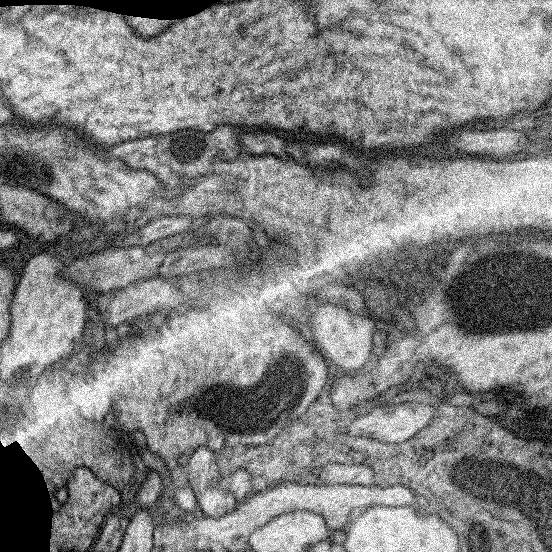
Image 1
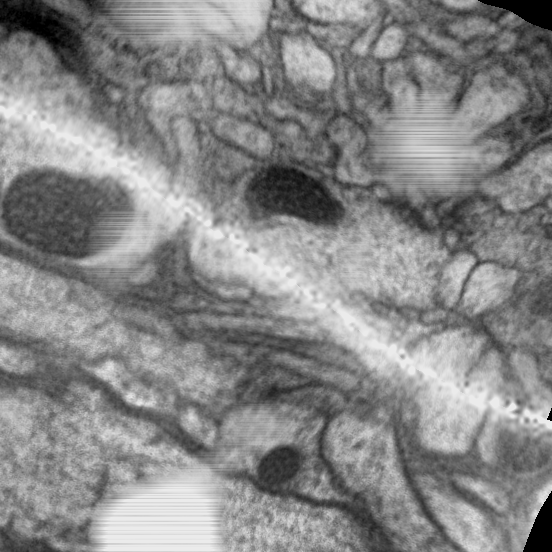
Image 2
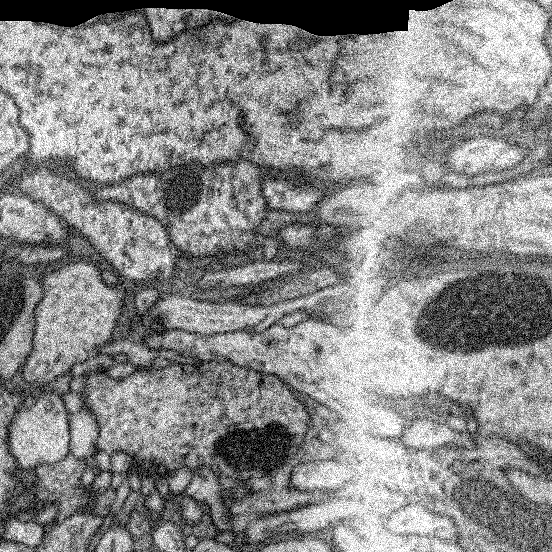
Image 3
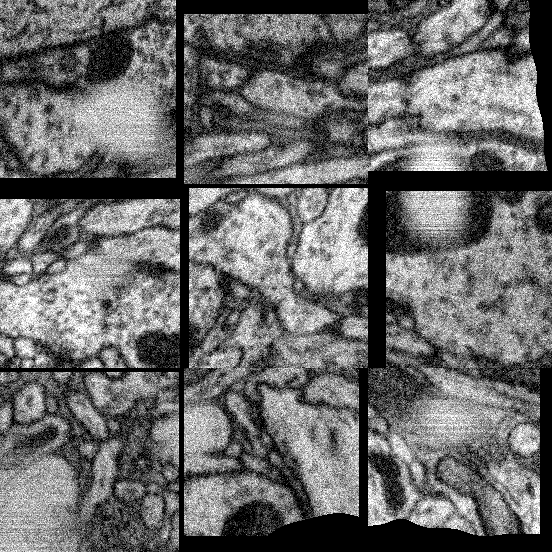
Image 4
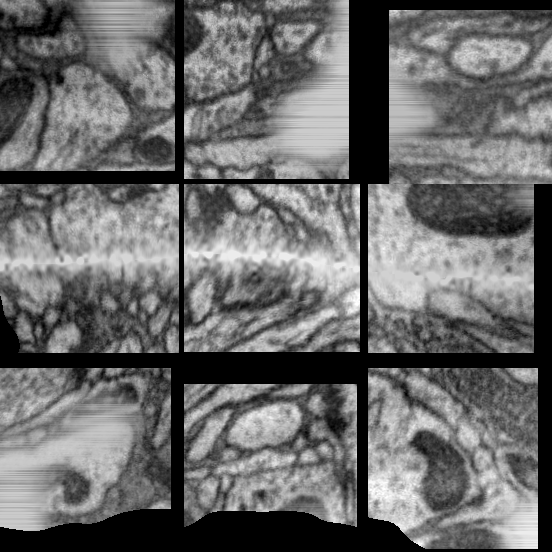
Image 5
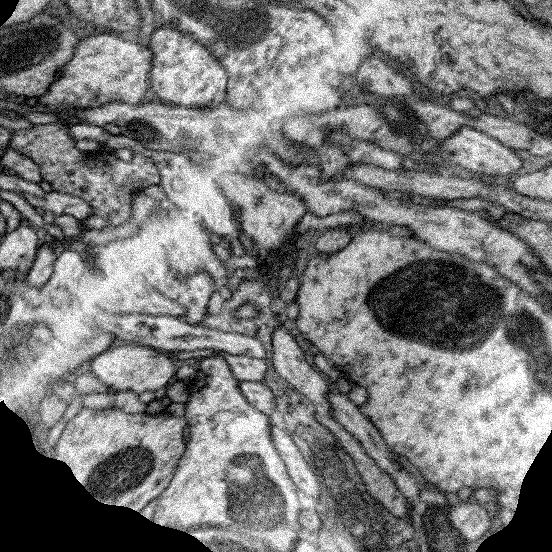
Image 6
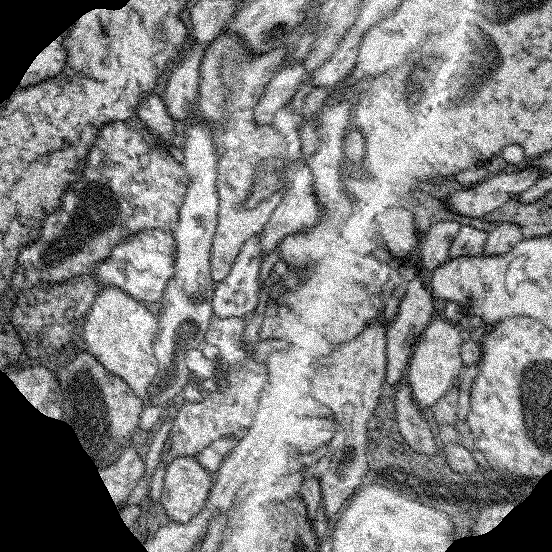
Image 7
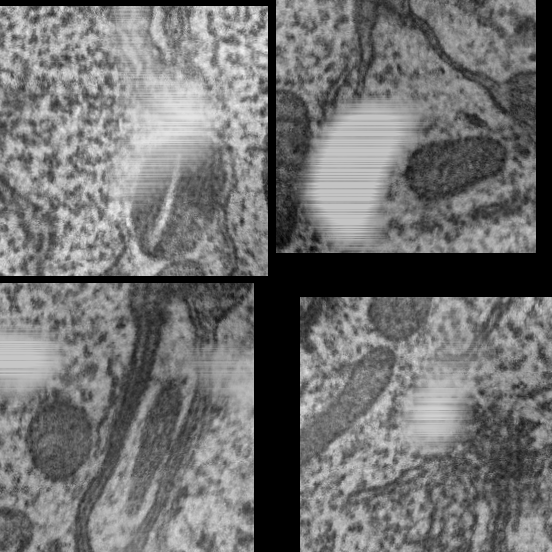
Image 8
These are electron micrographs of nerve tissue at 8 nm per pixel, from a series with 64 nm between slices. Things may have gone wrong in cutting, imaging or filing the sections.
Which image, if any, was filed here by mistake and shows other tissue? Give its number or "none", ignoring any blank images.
8

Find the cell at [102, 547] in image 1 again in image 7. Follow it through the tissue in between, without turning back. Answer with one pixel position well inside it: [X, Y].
[308, 433]

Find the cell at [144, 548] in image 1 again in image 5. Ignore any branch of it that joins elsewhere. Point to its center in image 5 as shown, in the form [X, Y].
[68, 474]

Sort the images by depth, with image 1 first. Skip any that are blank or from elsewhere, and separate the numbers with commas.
1, 2, 3, 4, 5, 6, 7

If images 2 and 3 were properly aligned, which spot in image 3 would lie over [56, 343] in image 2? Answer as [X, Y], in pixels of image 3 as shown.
[448, 189]

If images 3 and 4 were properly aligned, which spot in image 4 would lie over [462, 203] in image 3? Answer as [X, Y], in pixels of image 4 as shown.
[374, 90]

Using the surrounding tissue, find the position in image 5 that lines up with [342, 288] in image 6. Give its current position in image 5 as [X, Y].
[382, 201]

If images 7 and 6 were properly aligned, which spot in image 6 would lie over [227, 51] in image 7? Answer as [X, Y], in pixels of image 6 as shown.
[432, 121]

